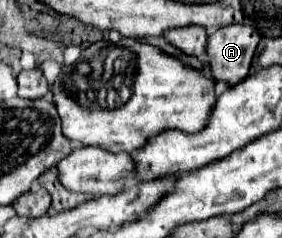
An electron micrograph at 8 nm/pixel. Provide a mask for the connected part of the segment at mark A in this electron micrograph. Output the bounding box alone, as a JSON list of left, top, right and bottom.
[208,26,260,86]

